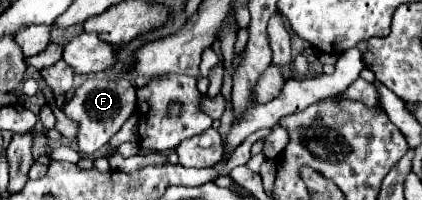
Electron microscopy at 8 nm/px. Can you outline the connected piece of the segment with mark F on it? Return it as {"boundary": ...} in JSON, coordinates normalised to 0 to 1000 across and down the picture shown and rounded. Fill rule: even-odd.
{"boundary":[[[211,385],[192,435],[182,435],[164,505],[145,525],[145,555],[187,615],[182,725],[187,755],[201,775],[220,775],[258,695],[287,645],[287,625],[306,595],[306,575],[325,545],[320,505],[320,435],[301,395],[244,395],[244,385]]]}

